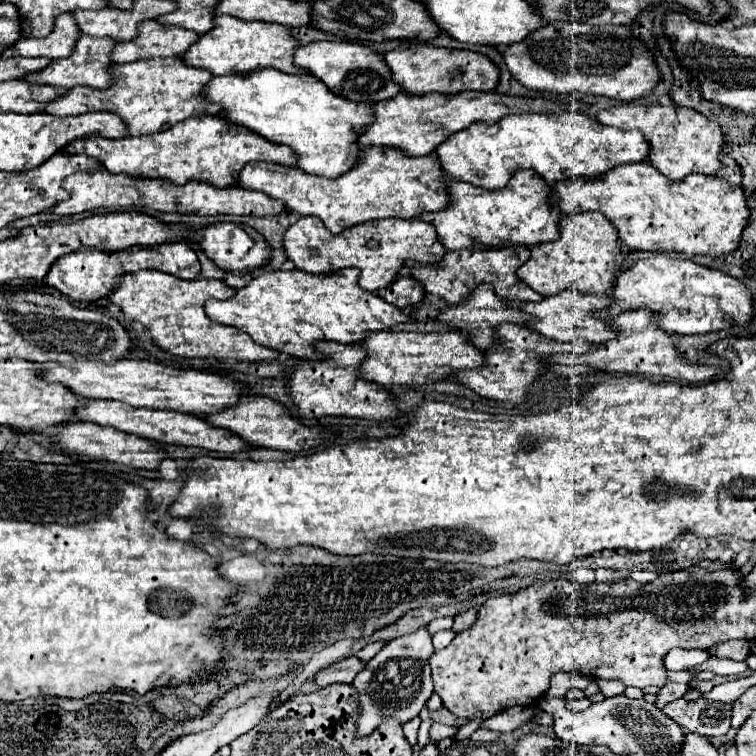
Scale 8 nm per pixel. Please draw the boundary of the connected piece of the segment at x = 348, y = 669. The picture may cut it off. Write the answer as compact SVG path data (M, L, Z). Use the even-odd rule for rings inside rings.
M350 656L350 658L340 660L338 664L332 664L324 670L320 670L314 680L320 688L324 688L328 684L334 684L334 682L352 682L352 678L360 672L362 666L366 666L366 662L362 662L356 656Z

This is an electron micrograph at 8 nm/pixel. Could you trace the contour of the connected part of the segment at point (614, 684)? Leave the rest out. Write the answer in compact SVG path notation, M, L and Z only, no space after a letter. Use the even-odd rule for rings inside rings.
M598 680L598 686L600 686L600 690L602 690L602 694L606 696L606 698L610 698L610 696L616 696L616 694L624 694L624 684L622 682L618 682L618 680Z

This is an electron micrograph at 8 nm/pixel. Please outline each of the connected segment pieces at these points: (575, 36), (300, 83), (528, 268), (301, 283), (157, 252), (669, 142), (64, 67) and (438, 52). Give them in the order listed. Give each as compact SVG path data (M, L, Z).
M550 22L534 30L522 42L506 46L502 56L514 80L536 92L636 100L650 94L660 78L652 54L632 36L628 26Z
M276 68L254 70L252 74L214 76L202 96L222 108L228 124L248 128L268 142L284 144L296 154L296 168L308 174L338 178L356 162L360 146L356 138L372 122L368 104L334 96L310 74L284 74Z
M578 212L574 216L562 216L558 230L558 240L530 248L530 258L518 268L518 278L542 296L552 296L568 288L582 294L606 294L618 274L616 256L620 254L620 244L614 226L600 212Z
M356 268L342 270L340 274L338 272L306 274L302 270L272 270L272 272L264 272L258 278L252 278L250 284L244 288L238 288L230 300L214 300L214 298L206 300L204 310L210 320L224 326L234 326L246 332L260 346L270 346L294 358L316 360L318 356L312 348L314 340L334 340L342 344L356 344L364 340L368 330L390 330L398 322L410 322L410 316L404 314L400 308L388 304L374 292L362 290L358 286L358 274L360 272Z
M166 242L166 244L158 244L154 248L134 246L134 248L128 248L122 252L100 252L94 248L84 248L74 254L66 254L66 256L58 258L52 264L52 268L44 280L48 286L60 290L70 300L94 302L94 300L106 298L110 294L110 290L114 288L116 276L120 276L122 272L138 272L138 270L150 270L150 268L166 272L166 274L174 274L182 280L194 280L200 274L198 256L188 244Z
M620 104L608 110L598 110L596 120L604 126L616 126L620 130L638 128L646 142L650 144L650 154L646 158L656 170L660 170L670 180L682 180L692 172L714 174L720 166L718 156L722 154L724 134L716 120L708 120L704 114L686 106L660 106L660 104Z
M80 36L72 54L60 60L52 60L46 68L38 72L26 74L26 82L34 84L48 84L48 86L58 86L58 88L72 88L72 86L92 86L92 88L108 88L110 86L110 52L114 48L116 40L110 38L90 38L90 36Z
M416 44L408 48L396 48L384 54L384 62L392 72L392 80L412 96L424 94L458 94L464 90L490 92L498 84L498 68L484 56L472 50L450 50L432 44Z

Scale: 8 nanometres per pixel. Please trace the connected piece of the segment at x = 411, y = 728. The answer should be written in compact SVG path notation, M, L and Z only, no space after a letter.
M416 716L412 722L404 724L404 736L408 738L408 742L414 746L416 738L418 738L418 726L420 726L420 716Z

